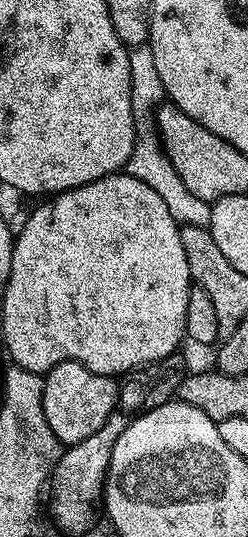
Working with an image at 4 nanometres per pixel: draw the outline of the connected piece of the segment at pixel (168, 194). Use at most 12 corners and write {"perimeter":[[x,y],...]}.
{"perimeter":[[148,45],[130,51],[138,139],[125,174],[144,181],[179,225],[209,227],[158,140],[166,90]]}

